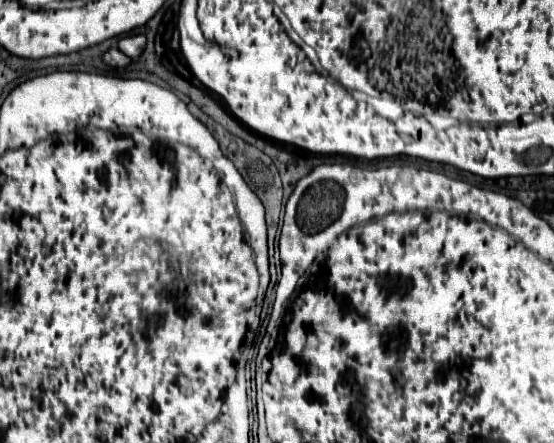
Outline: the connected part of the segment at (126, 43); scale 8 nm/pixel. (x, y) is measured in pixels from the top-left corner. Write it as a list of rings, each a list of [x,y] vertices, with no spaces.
[[[130,35],[130,37],[122,37],[122,39],[118,41],[118,49],[120,49],[124,55],[132,57],[132,59],[136,59],[136,57],[142,53],[144,45],[146,45],[146,37],[144,37],[144,35]]]

